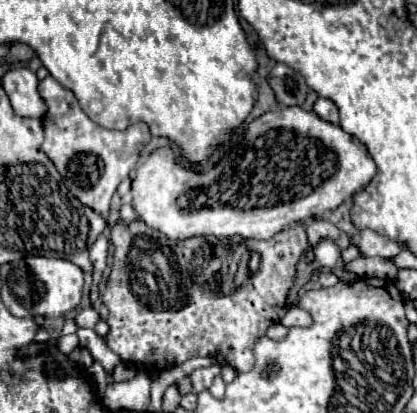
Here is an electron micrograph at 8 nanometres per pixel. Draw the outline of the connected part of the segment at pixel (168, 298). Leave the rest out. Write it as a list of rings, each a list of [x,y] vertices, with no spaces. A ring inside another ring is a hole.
[[[135,219],[129,225],[125,225],[123,221],[117,221],[117,225],[113,225],[111,245],[113,271],[103,293],[103,303],[109,309],[107,323],[111,329],[105,341],[111,351],[115,351],[125,363],[143,365],[149,375],[157,375],[167,367],[181,365],[195,355],[215,357],[217,353],[223,353],[227,365],[231,365],[235,371],[251,371],[255,363],[253,345],[273,323],[279,323],[289,309],[285,299],[293,285],[295,267],[299,257],[309,247],[307,233],[299,223],[285,227],[267,241],[239,237],[239,251],[223,245],[223,253],[231,255],[221,255],[221,269],[213,279],[207,279],[203,271],[215,255],[215,243],[211,243],[207,237],[173,241],[163,233],[147,227],[141,219]],[[255,255],[259,257],[259,263],[255,269],[251,269],[251,259],[255,259]]]

